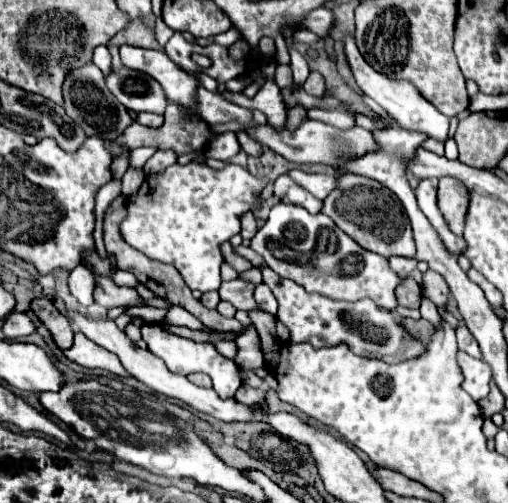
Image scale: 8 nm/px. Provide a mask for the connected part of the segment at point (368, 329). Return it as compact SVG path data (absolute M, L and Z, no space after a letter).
M268 265L258 267L258 269L262 271L262 281L272 289L278 301L276 319L288 327L290 343L310 343L314 349L346 343L350 351L354 351L356 355L382 359L386 363L400 363L406 359L414 359L426 351L422 343L418 343L416 339L410 339L410 335L406 335L406 331L398 327L398 321L392 313L378 309L368 299L358 301L358 303L332 301L322 295L306 293L294 281L278 277Z

